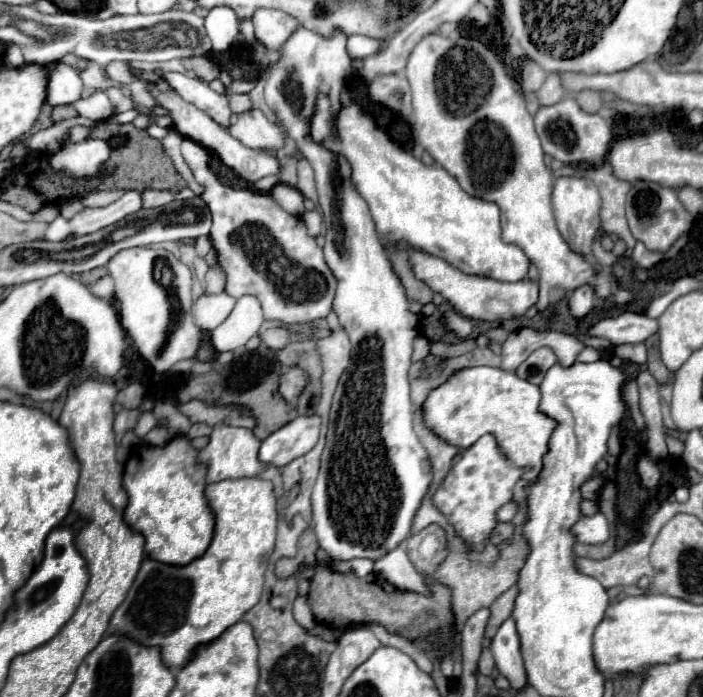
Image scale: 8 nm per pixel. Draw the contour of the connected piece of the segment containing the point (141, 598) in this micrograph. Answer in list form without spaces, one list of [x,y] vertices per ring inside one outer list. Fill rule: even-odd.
[[[257,477],[219,481],[205,487],[205,499],[215,515],[213,541],[207,551],[187,565],[167,565],[145,557],[133,587],[113,613],[107,629],[107,635],[121,635],[137,641],[143,647],[159,647],[163,665],[169,669],[185,667],[197,655],[199,645],[209,645],[219,639],[223,631],[241,621],[243,615],[259,603],[269,555],[273,553],[275,545],[277,509],[271,481],[263,481]]]

